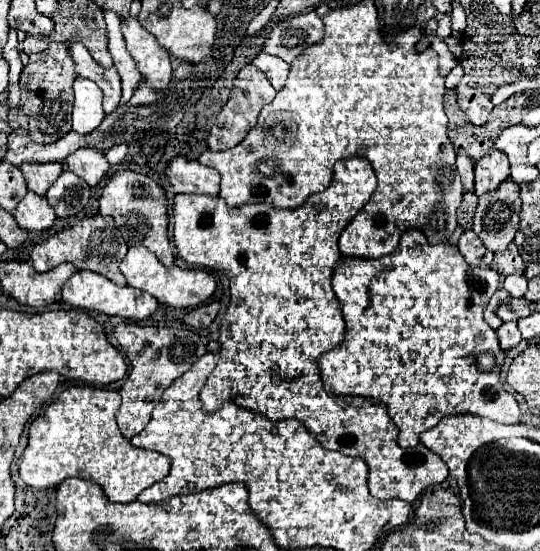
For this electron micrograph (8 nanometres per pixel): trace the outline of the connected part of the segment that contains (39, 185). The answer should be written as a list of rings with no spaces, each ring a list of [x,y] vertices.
[[[24,163],[20,169],[24,173],[28,189],[38,195],[46,195],[52,181],[56,181],[56,177],[60,177],[60,173],[64,171],[64,165],[62,163]]]

